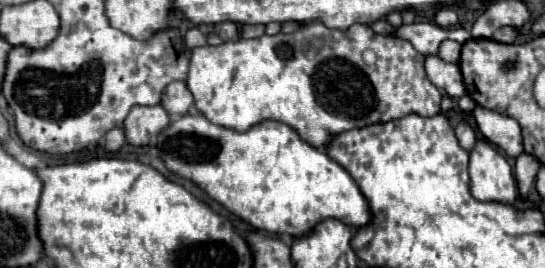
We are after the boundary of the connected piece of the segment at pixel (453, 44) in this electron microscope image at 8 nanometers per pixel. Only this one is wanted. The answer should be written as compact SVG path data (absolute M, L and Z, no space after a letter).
M446 39L440 43L440 49L438 49L438 57L448 61L448 63L458 63L460 61L460 49L462 45L458 41L452 41L452 39Z

